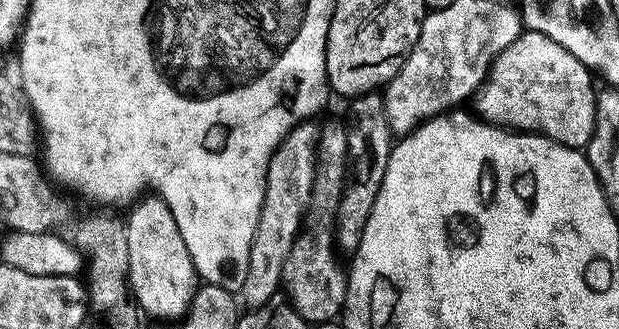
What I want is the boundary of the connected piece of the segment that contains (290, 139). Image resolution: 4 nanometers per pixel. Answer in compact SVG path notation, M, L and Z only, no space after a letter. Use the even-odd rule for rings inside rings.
M308 121L306 123L299 124L298 127L295 127L286 137L281 141L281 145L276 149L273 153L273 157L269 163L269 169L267 170L267 180L265 181L265 197L263 198L263 204L261 205L261 217L257 221L257 233L253 237L253 249L249 249L249 273L245 273L245 285L243 286L243 290L241 292L241 299L244 304L245 302L251 309L256 309L264 306L268 301L274 300L276 297L275 290L278 292L281 287L281 280L283 277L283 266L285 265L285 257L289 257L289 249L293 241L295 240L298 231L303 223L303 215L307 208L308 203L311 199L311 189L312 189L312 181L315 179L315 148L318 142L318 132L317 127L314 122Z

